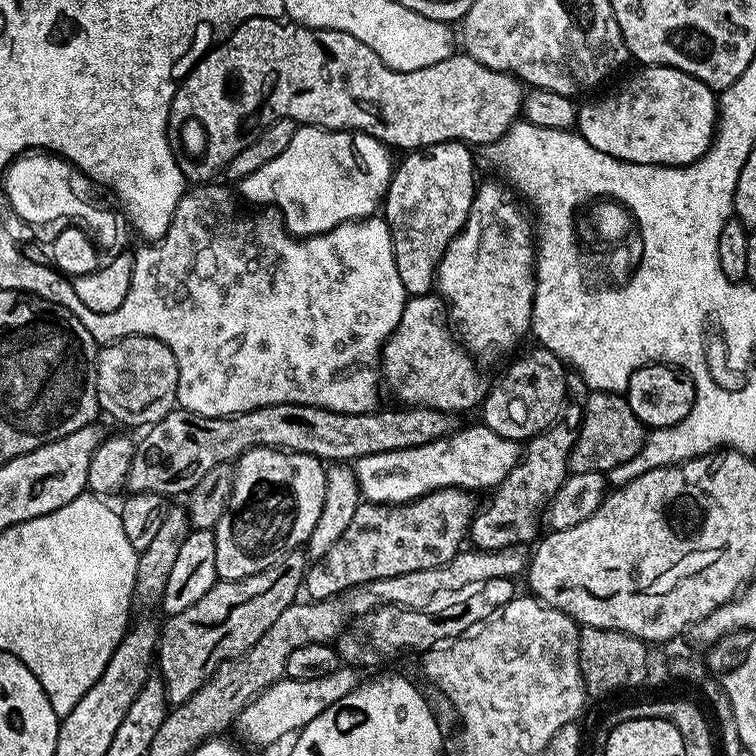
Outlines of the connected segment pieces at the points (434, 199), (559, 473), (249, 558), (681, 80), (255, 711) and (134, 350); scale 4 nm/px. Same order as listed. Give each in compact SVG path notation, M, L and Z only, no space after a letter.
M451 140L441 144L431 144L425 148L409 151L408 156L400 164L400 169L392 172L392 180L388 183L386 195L382 200L382 216L388 221L388 229L392 235L394 262L398 266L398 278L402 278L402 286L408 296L427 296L433 291L436 282L436 268L440 264L446 246L462 230L466 218L470 214L470 206L476 197L478 179L472 169L472 152L469 145Z
M557 422L523 445L518 466L514 466L514 470L510 470L510 474L506 474L504 481L491 493L492 501L485 508L483 505L472 517L472 548L489 552L515 544L528 546L537 539L536 531L540 524L542 528L542 513L570 475L568 453L575 441L576 432L568 429L564 422Z
M251 448L234 464L232 493L228 507L214 529L216 533L216 575L221 580L241 580L258 574L286 554L308 543L315 522L323 510L327 474L325 461L301 452L285 452L283 448Z
M654 64L639 70L641 72L630 77L617 92L579 105L576 128L580 136L586 138L594 150L602 150L602 154L610 154L631 164L664 164L668 168L681 168L684 164L697 163L707 154L716 134L717 93L698 78L677 68Z
M341 666L334 674L326 674L326 678L306 678L305 680L289 680L287 678L274 682L265 692L257 696L243 708L238 717L238 729L252 744L272 744L283 738L287 732L299 733L322 710L334 706L338 698L346 698L358 687L357 669L352 666Z
M123 336L96 353L96 393L100 411L128 428L147 429L170 414L178 404L178 362L158 338Z

